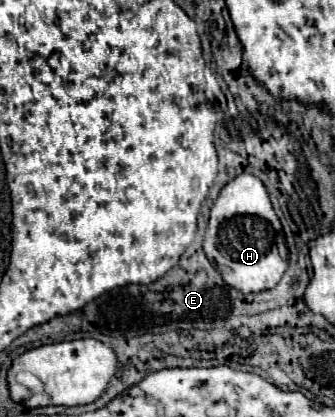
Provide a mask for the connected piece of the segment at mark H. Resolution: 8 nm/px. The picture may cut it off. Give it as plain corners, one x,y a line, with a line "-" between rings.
243,173
221,189
215,205
211,207
203,249
209,261
217,265
223,281
241,293
273,289
281,281
287,269
289,249
281,221
271,205
269,191
259,177

